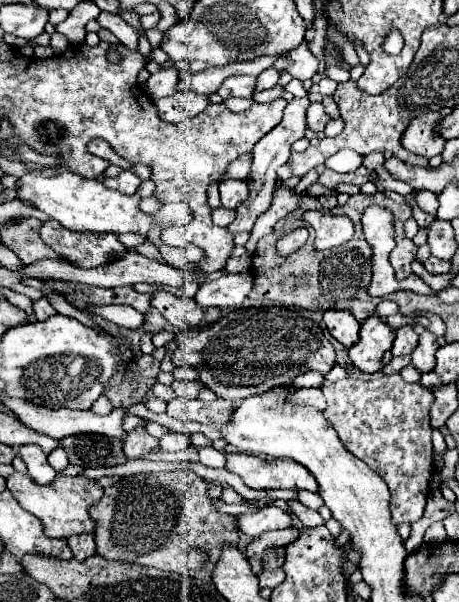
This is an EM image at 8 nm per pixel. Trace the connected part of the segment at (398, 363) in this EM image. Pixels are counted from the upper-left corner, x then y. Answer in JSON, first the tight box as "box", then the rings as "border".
{"box":[383,355,411,375],"border":[[[407,355],[407,357],[393,357],[393,361],[389,363],[389,365],[385,365],[385,369],[383,369],[383,373],[385,375],[389,375],[389,373],[399,373],[403,367],[407,367],[411,363],[411,355]]]}

